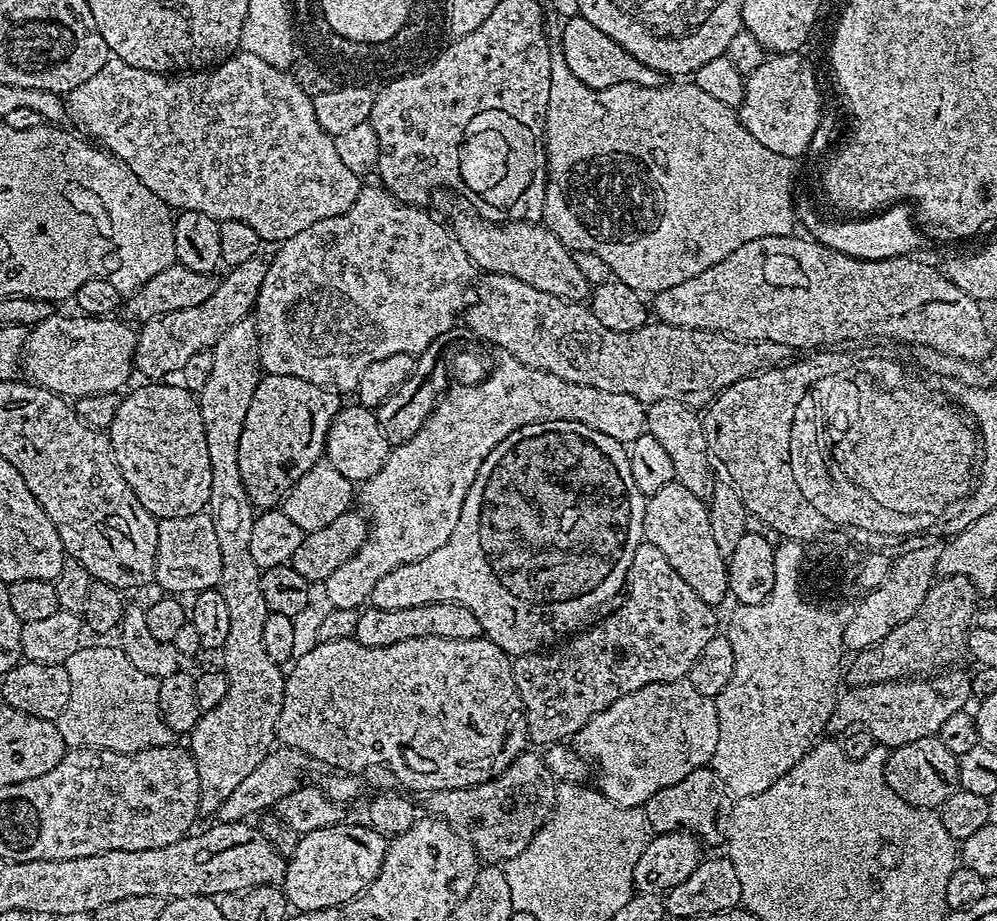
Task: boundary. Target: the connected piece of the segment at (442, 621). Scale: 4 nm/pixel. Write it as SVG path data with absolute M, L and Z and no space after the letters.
M430 602L426 606L406 606L406 610L378 610L371 606L360 612L354 639L362 646L394 646L406 638L462 638L479 640L484 636L482 622L474 618L474 610L466 610L458 602Z

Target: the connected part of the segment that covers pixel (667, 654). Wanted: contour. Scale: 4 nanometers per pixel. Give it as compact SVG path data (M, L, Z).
M640 543L638 550L634 550L626 595L621 599L619 608L547 650L522 654L513 659L514 684L518 686L524 713L528 716L529 741L533 745L540 744L536 746L571 741L576 731L586 726L594 714L606 710L606 706L618 702L618 698L634 690L642 690L642 686L685 679L690 666L694 666L694 658L698 658L706 642L718 634L716 612L713 605L702 602L702 598L698 598L698 594L682 582L682 574L666 562L666 554L662 554L658 546Z

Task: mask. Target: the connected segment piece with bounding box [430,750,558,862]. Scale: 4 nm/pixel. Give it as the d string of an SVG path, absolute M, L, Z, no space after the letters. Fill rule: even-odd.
M536 750L521 752L519 758L505 772L498 774L492 780L475 784L469 788L455 788L431 793L431 815L437 820L445 820L447 824L463 829L476 848L476 853L485 861L507 862L510 858L522 854L522 850L526 850L526 846L530 846L534 834L548 821L554 810L558 781L546 766L543 755L539 751L532 751Z

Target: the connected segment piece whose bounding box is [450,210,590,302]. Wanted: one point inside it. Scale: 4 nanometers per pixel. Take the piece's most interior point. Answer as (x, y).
(529, 251)

